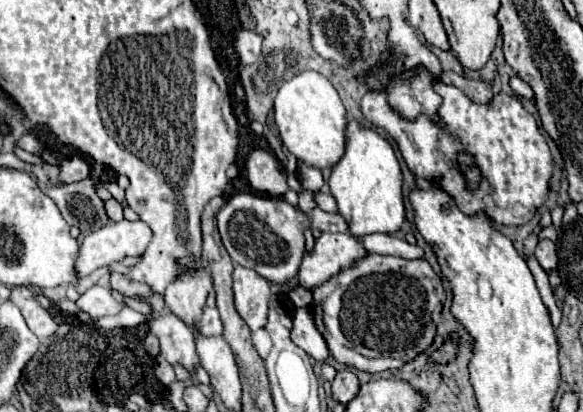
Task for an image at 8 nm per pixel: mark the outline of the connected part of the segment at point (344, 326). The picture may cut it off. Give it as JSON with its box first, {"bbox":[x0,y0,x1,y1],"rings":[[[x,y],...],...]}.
{"bbox":[312,252,446,372],"rings":[[[368,252],[350,268],[344,268],[330,280],[314,286],[312,296],[314,324],[328,342],[334,360],[364,372],[384,372],[390,368],[400,368],[404,362],[410,362],[432,344],[446,292],[440,276],[424,258],[406,260],[400,256],[382,256]]]}

